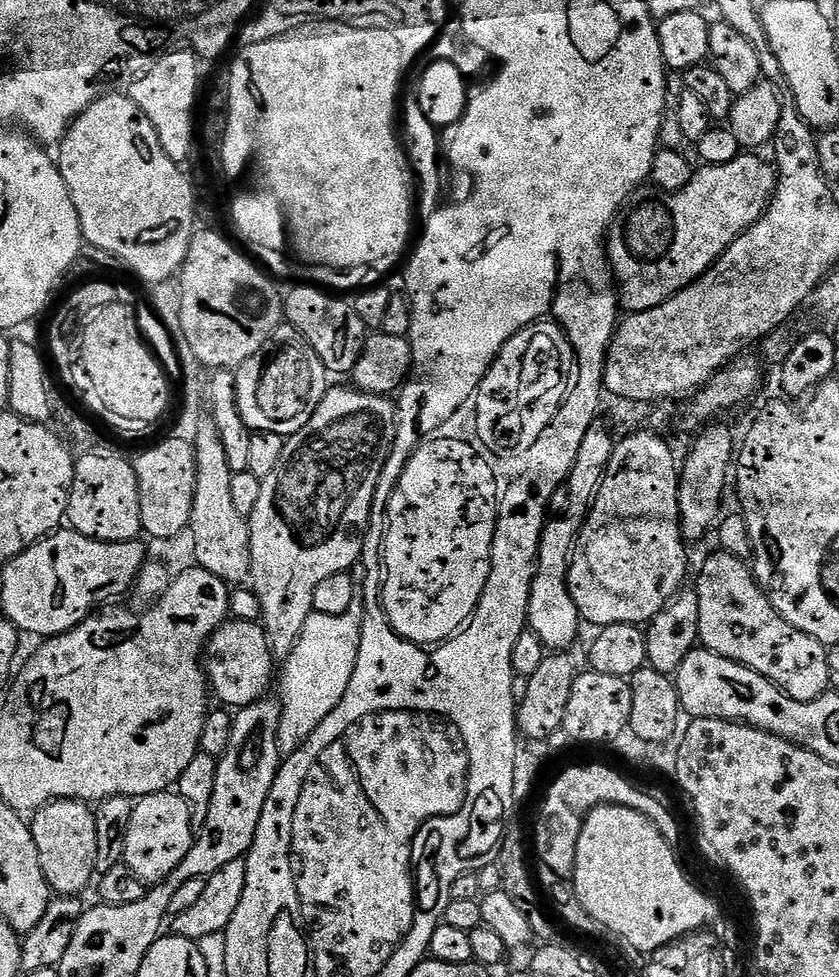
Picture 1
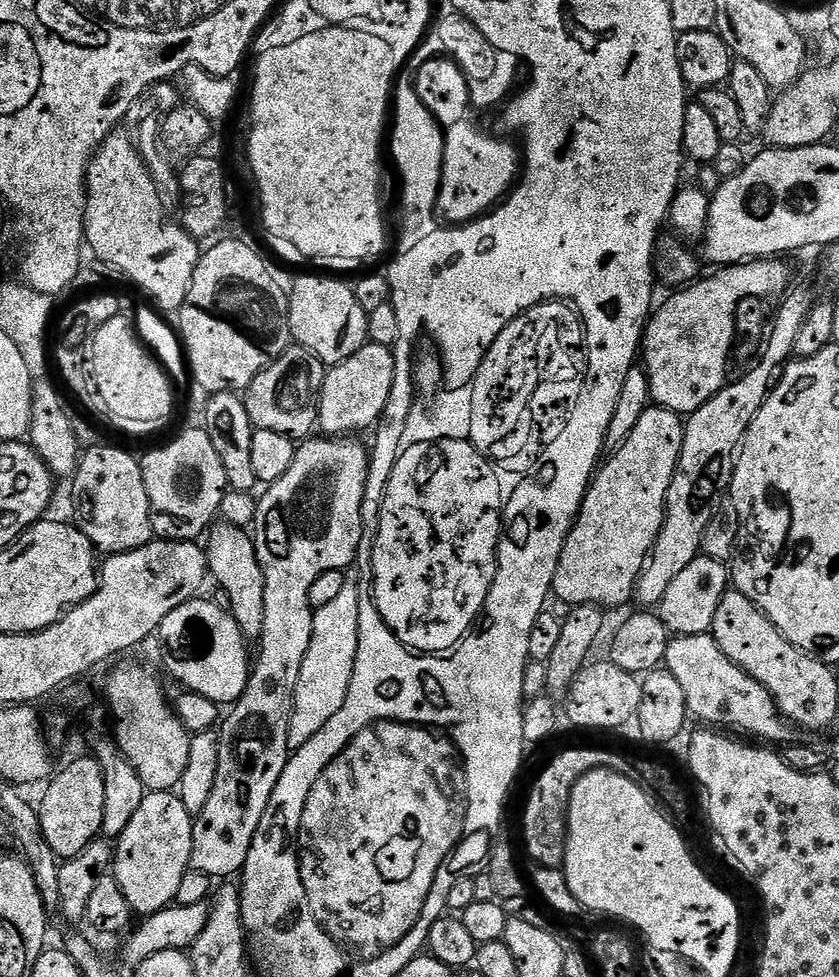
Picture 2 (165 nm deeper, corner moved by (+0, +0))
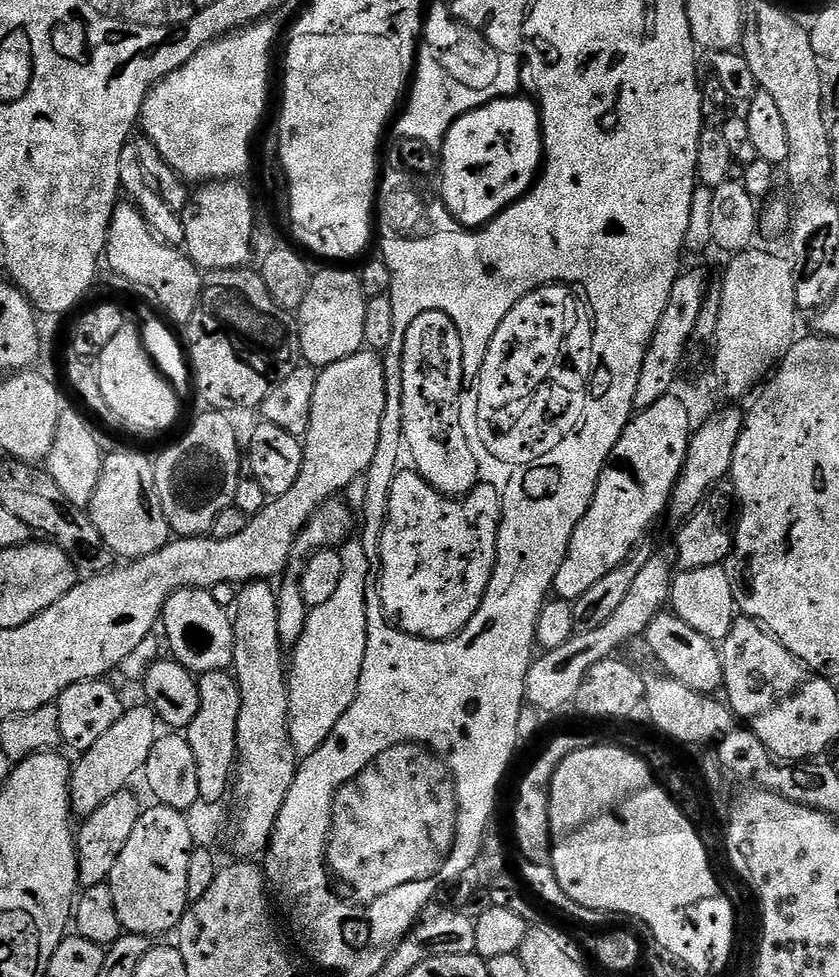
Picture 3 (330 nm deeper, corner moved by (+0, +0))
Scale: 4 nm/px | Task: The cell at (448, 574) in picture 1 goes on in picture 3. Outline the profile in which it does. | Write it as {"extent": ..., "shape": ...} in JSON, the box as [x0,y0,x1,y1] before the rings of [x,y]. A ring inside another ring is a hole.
{"extent":[379,472,500,640],"shape":[[[398,472],[391,483],[386,526],[379,546],[382,608],[387,620],[403,632],[422,636],[424,640],[448,640],[464,629],[481,605],[496,564],[500,529],[496,512],[498,500],[490,488],[480,488],[474,496],[467,493],[461,498],[447,497],[429,485],[418,472]]]}

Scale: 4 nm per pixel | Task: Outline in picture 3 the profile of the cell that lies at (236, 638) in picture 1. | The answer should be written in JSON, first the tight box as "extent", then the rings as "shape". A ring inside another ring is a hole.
{"extent":[162,588,234,674],"shape":[[[183,588],[168,599],[162,617],[162,636],[171,659],[186,666],[193,674],[223,672],[231,669],[234,654],[232,616],[229,609],[214,602],[206,588]]]}

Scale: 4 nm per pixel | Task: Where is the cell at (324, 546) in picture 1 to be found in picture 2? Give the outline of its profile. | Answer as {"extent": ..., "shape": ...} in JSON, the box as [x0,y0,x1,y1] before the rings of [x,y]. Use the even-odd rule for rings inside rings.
{"extent":[191,434,370,878],"shape":[[[323,434],[305,439],[297,447],[294,462],[290,462],[290,470],[286,470],[286,474],[282,474],[278,482],[267,485],[265,492],[268,493],[259,497],[260,509],[254,525],[254,539],[258,562],[262,566],[266,582],[266,622],[262,626],[258,641],[260,657],[257,660],[255,657],[251,665],[246,690],[240,699],[231,705],[229,712],[232,713],[223,717],[218,728],[218,778],[214,778],[214,790],[210,790],[210,802],[206,802],[206,810],[202,810],[202,814],[195,817],[192,826],[194,842],[191,871],[213,878],[232,878],[235,872],[237,875],[243,869],[246,854],[250,854],[250,846],[258,830],[258,822],[262,822],[262,814],[266,814],[270,794],[274,794],[274,786],[278,786],[278,778],[282,778],[282,770],[286,770],[288,765],[288,731],[292,703],[298,686],[298,674],[302,670],[306,650],[310,650],[312,637],[314,609],[310,606],[310,586],[314,586],[314,582],[318,582],[322,574],[348,570],[352,563],[357,563],[360,555],[360,543],[364,533],[362,502],[370,452],[356,440],[359,439],[351,435]]]}

